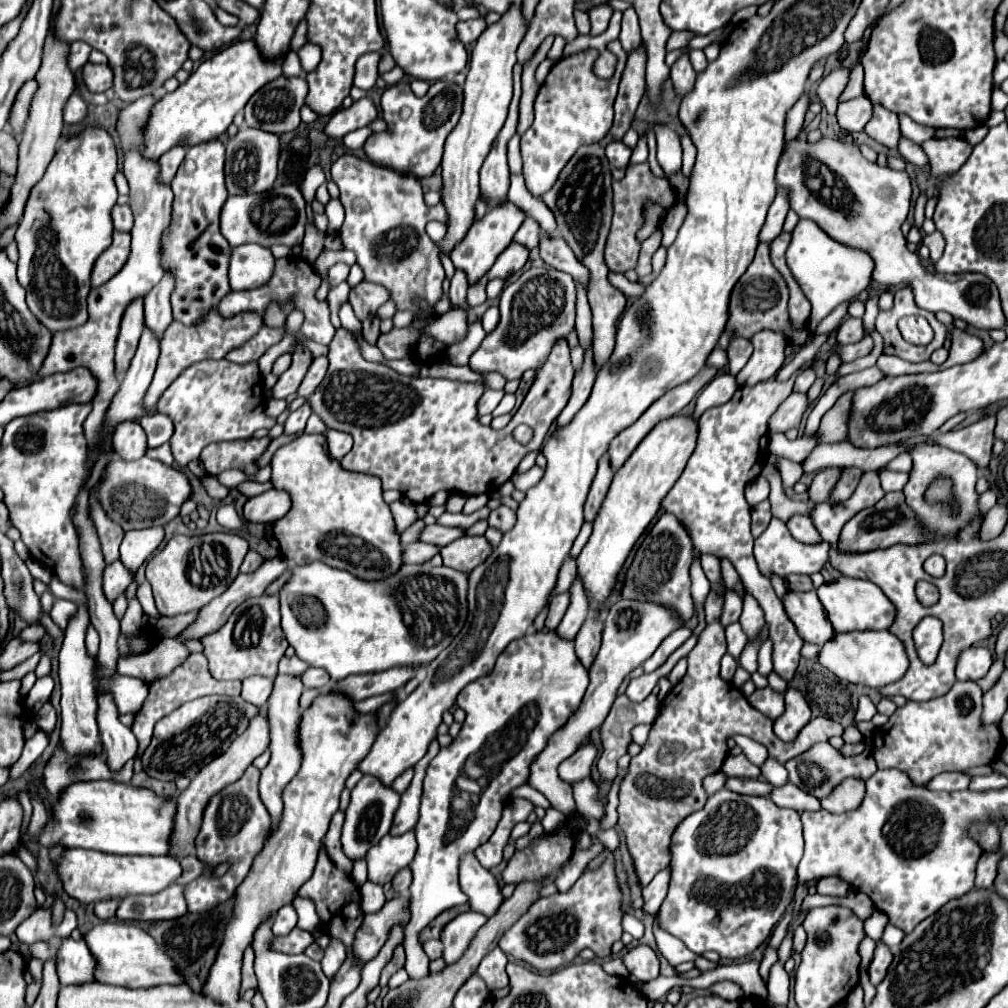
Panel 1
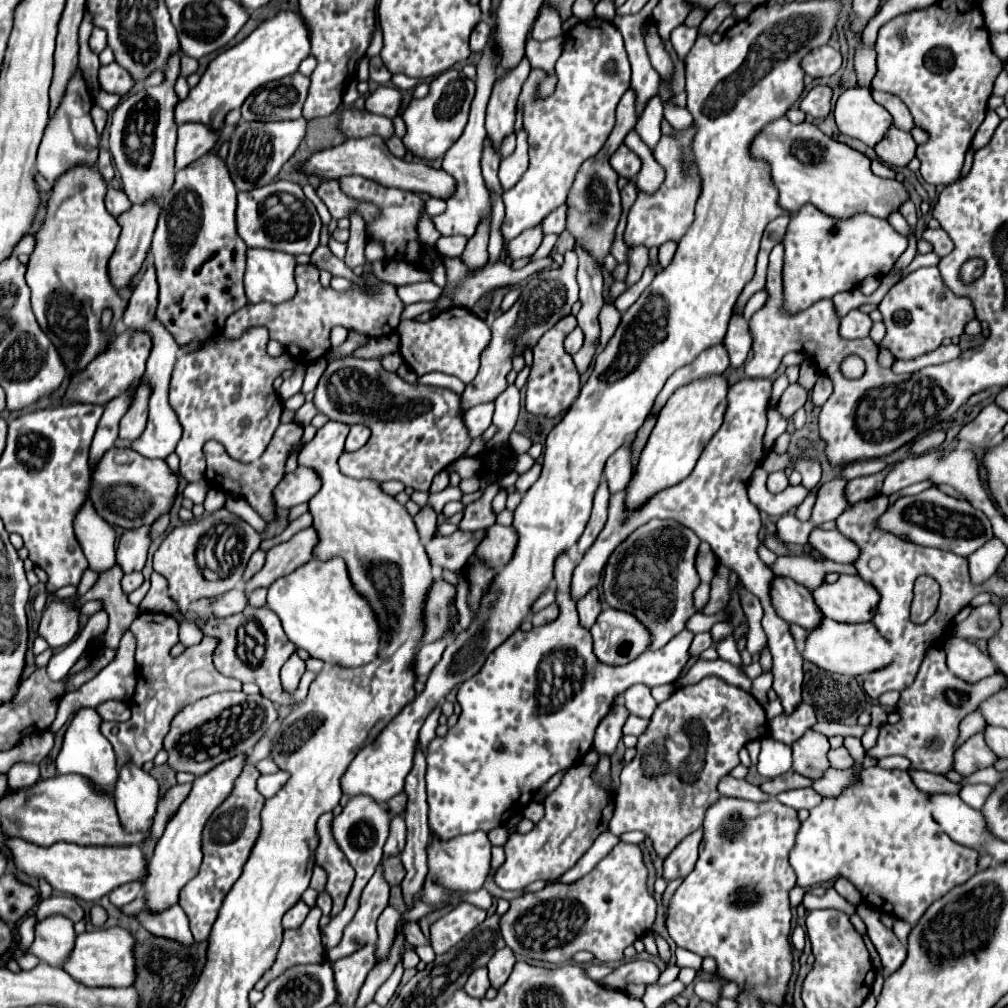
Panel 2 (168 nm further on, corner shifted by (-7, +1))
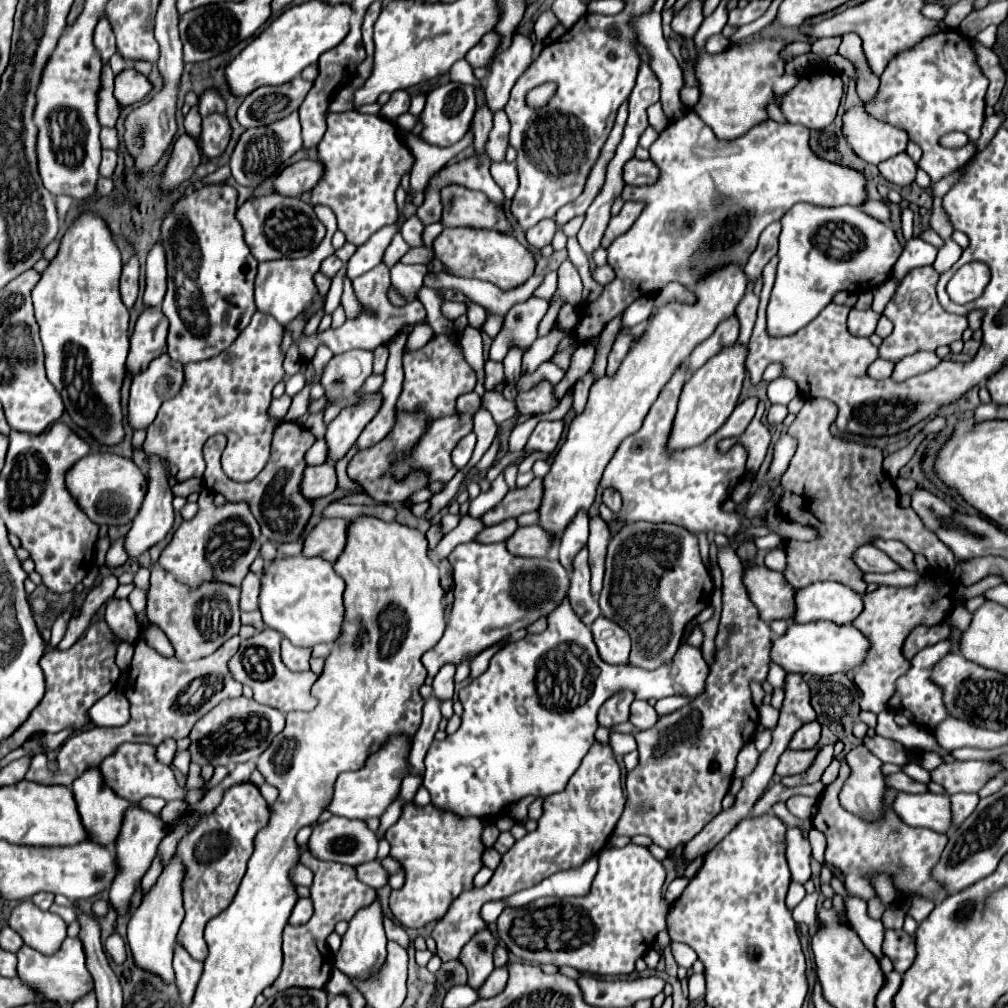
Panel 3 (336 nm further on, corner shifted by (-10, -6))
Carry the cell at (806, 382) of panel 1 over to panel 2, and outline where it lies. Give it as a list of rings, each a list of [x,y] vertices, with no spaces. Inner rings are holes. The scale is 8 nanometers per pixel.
[[[792,383],[792,385],[784,391],[778,407],[780,407],[782,415],[788,419],[794,411],[798,411],[800,407],[804,407],[806,399],[808,399],[808,391],[806,391],[800,383]]]

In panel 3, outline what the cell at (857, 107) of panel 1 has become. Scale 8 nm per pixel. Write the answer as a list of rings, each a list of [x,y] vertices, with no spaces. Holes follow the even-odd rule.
[[[863,106],[851,108],[843,116],[843,136],[859,158],[879,164],[907,148],[907,132],[869,116]]]

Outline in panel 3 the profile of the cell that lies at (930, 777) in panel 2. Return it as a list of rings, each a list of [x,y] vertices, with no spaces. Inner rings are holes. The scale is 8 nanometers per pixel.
[[[897,772],[897,774],[889,774],[885,778],[887,786],[895,788],[895,790],[901,790],[901,792],[909,792],[909,794],[921,794],[921,792],[927,792],[927,786],[917,782],[917,780],[911,780],[905,772]]]

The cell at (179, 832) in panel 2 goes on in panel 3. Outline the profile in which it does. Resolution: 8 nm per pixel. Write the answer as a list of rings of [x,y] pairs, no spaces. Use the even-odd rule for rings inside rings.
[[[173,858],[163,870],[163,874],[159,876],[157,884],[141,900],[141,906],[133,910],[127,924],[127,942],[129,942],[129,950],[133,954],[135,964],[143,968],[145,972],[161,976],[165,984],[171,984],[175,980],[171,960],[175,950],[175,936],[179,932],[179,924],[185,914],[183,898],[181,898],[181,882],[183,882],[183,864],[177,858]]]

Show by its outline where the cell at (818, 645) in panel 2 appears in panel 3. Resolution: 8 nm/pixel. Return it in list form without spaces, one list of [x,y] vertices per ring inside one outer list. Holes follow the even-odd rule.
[[[813,620],[807,624],[789,624],[783,636],[771,642],[771,660],[779,664],[785,672],[829,676],[845,668],[855,670],[867,656],[869,640],[851,624],[839,626],[829,620]]]

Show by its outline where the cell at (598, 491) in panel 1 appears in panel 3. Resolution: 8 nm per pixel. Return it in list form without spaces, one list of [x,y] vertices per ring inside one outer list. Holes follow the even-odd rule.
[[[599,516],[591,518],[589,530],[591,532],[587,544],[589,544],[589,566],[591,566],[591,592],[599,596],[603,584],[603,570],[605,570],[605,552],[607,552],[611,532]]]

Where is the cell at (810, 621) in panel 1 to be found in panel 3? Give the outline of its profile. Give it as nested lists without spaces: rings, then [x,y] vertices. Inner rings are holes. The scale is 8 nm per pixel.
[[[747,564],[743,570],[743,584],[751,602],[759,610],[759,618],[765,622],[785,618],[793,620],[795,590],[789,586],[781,572],[769,570],[767,566]]]

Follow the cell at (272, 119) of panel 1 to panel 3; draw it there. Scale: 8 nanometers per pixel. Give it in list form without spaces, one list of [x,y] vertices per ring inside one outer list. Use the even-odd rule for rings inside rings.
[[[301,76],[281,86],[261,86],[245,96],[243,104],[237,110],[237,120],[243,128],[277,122],[301,106],[311,86],[313,82],[307,82]]]

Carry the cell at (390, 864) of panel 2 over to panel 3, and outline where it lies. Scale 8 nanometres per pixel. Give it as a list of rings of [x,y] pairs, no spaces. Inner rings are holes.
[[[367,862],[367,864],[359,864],[359,868],[355,868],[359,880],[371,888],[381,888],[387,884],[387,872],[381,868],[381,862]]]

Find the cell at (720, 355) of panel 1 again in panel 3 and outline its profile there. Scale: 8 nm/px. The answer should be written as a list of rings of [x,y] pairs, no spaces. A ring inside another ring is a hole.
[[[747,292],[743,296],[743,300],[737,304],[737,318],[741,322],[741,334],[739,334],[739,342],[747,344],[753,324],[755,324],[755,314],[757,314],[757,304],[759,304],[759,296],[753,292]]]

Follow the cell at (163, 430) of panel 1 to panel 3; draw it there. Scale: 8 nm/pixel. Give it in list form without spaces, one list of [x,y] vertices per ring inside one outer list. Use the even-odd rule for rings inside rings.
[[[147,456],[151,470],[149,470],[149,488],[147,488],[147,496],[143,500],[143,508],[139,508],[139,516],[135,516],[133,520],[133,528],[127,534],[125,540],[125,550],[131,558],[137,558],[139,554],[143,554],[145,550],[149,550],[155,542],[163,540],[165,534],[171,530],[173,526],[173,494],[171,488],[167,484],[167,464],[163,460],[157,460],[157,456]]]

